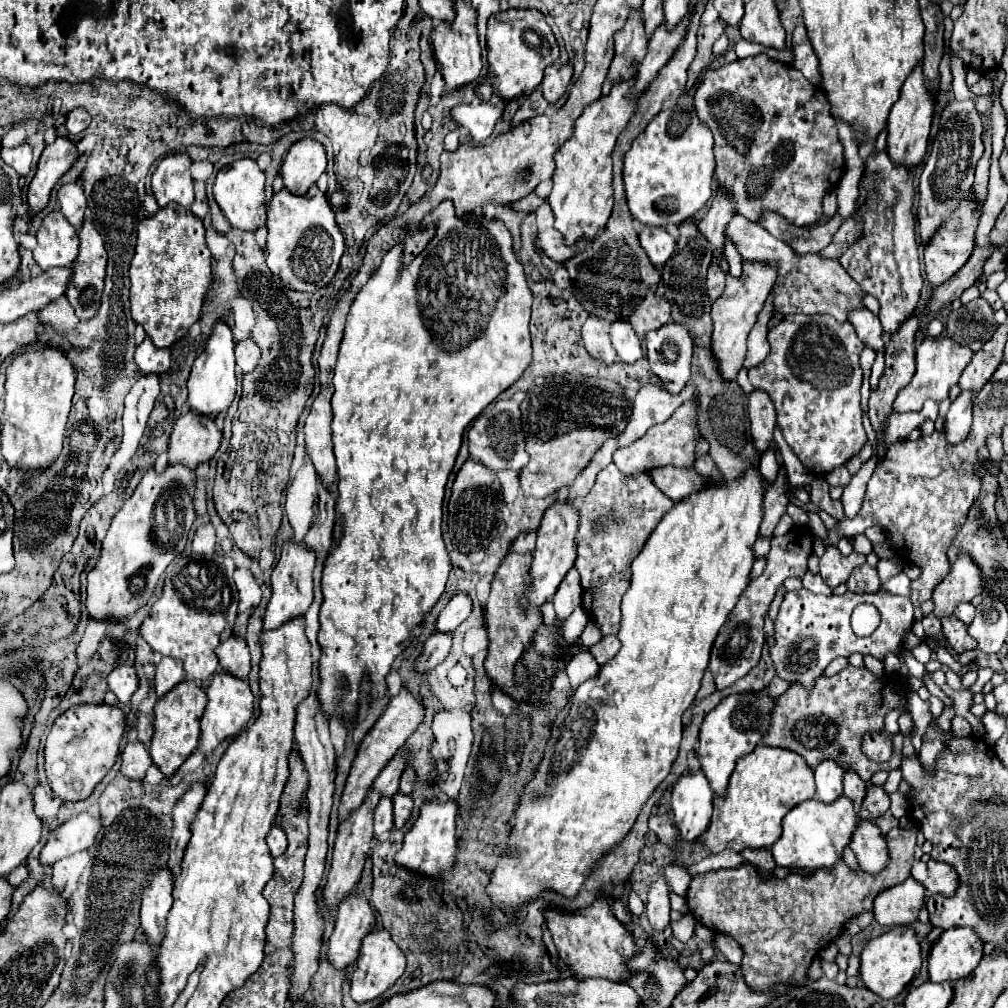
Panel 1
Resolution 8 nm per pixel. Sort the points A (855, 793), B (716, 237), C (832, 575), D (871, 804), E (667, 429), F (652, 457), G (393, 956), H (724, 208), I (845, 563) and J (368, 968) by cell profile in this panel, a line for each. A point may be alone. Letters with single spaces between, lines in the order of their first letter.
A
B H
C I
D
E F
G J

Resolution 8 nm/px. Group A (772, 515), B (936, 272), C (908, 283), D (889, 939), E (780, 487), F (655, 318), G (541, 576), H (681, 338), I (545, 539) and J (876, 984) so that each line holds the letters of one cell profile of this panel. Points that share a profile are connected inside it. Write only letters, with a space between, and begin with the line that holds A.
A E
B
C
D J
F
G I
H

